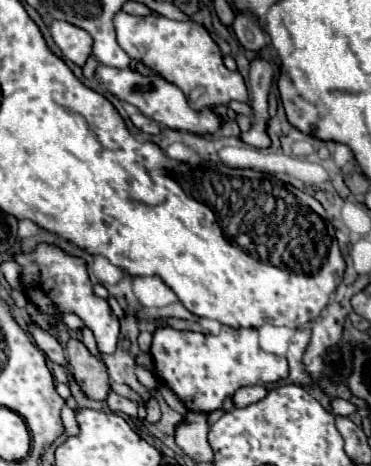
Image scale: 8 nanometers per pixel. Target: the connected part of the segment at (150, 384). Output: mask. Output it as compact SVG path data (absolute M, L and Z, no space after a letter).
M136 367L136 377L138 377L138 381L140 381L146 389L158 389L158 387L160 387L160 383L154 379L154 375L152 375L148 369Z

